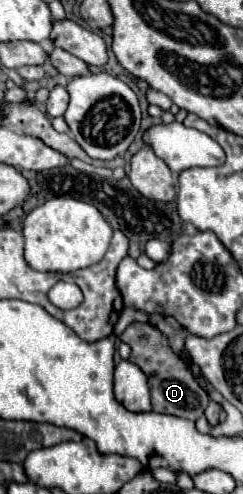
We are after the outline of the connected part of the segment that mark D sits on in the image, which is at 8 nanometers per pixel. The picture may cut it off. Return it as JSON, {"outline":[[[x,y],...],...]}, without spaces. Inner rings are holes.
{"outline":[[[132,322],[122,334],[120,340],[126,342],[132,348],[130,362],[136,364],[148,378],[150,394],[152,394],[152,410],[158,414],[170,414],[186,420],[198,420],[204,414],[204,408],[208,406],[210,398],[208,394],[198,386],[186,364],[170,352],[168,340],[150,324],[146,322]]]}

